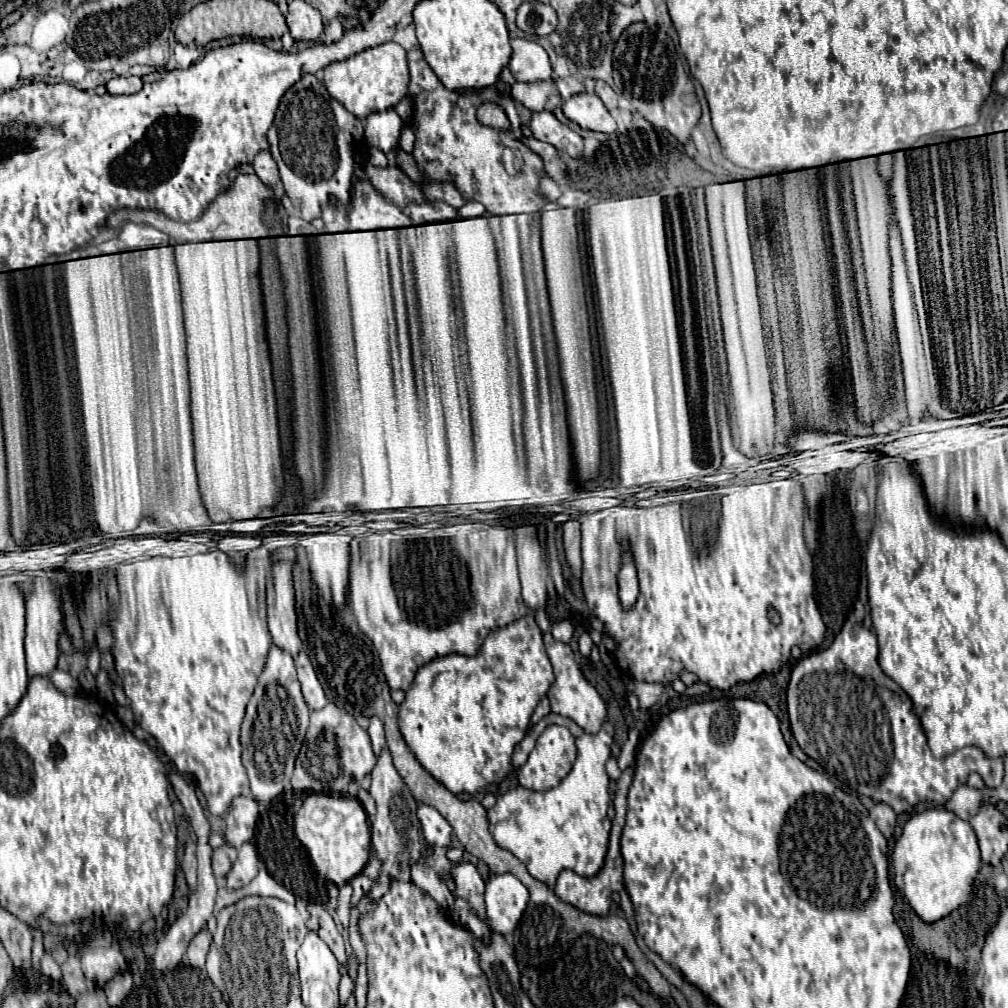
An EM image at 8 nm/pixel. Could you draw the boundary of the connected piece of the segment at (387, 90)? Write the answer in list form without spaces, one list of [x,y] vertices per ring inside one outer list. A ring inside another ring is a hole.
[[[385,42],[375,48],[367,48],[343,62],[329,64],[325,68],[323,82],[335,100],[339,100],[351,114],[363,120],[373,112],[393,108],[407,94],[409,86],[407,52],[397,42]]]

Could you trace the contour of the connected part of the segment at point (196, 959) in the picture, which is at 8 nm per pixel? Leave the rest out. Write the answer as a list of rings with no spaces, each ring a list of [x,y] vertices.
[[[201,930],[189,944],[189,950],[187,950],[187,958],[189,958],[189,964],[193,968],[205,968],[205,958],[207,958],[207,952],[209,952],[209,946],[211,946],[211,934],[207,930]]]

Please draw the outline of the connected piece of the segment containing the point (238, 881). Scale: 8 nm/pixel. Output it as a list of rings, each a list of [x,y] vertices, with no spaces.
[[[247,842],[239,848],[239,856],[233,862],[233,866],[225,878],[225,888],[229,888],[229,890],[243,888],[255,876],[257,876],[257,850],[253,844]]]

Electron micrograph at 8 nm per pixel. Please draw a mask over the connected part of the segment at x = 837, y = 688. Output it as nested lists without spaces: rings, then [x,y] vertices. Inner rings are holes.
[[[845,622],[827,650],[809,654],[793,670],[787,688],[787,708],[791,732],[803,752],[817,760],[829,776],[835,776],[839,782],[847,784],[863,796],[873,798],[875,802],[889,804],[897,814],[923,800],[933,800],[935,804],[943,806],[951,798],[955,788],[967,782],[969,772],[977,772],[987,788],[1001,786],[1003,760],[987,758],[985,752],[977,746],[965,746],[945,758],[935,758],[927,744],[921,720],[913,712],[911,698],[881,670],[877,656],[877,636],[861,624]]]

